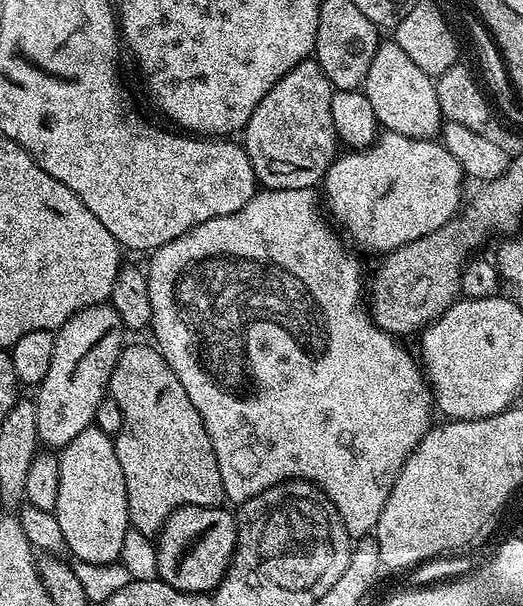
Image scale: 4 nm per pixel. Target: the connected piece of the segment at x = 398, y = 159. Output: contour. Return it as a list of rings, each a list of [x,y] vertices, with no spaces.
[[[383,131],[367,148],[344,154],[344,157],[343,154],[336,156],[331,162],[327,176],[321,182],[321,193],[323,189],[326,212],[347,228],[348,235],[361,248],[376,249],[379,255],[386,255],[413,239],[421,239],[421,235],[429,235],[429,231],[437,231],[460,212],[465,174],[457,159],[453,159],[438,140],[413,139]]]

